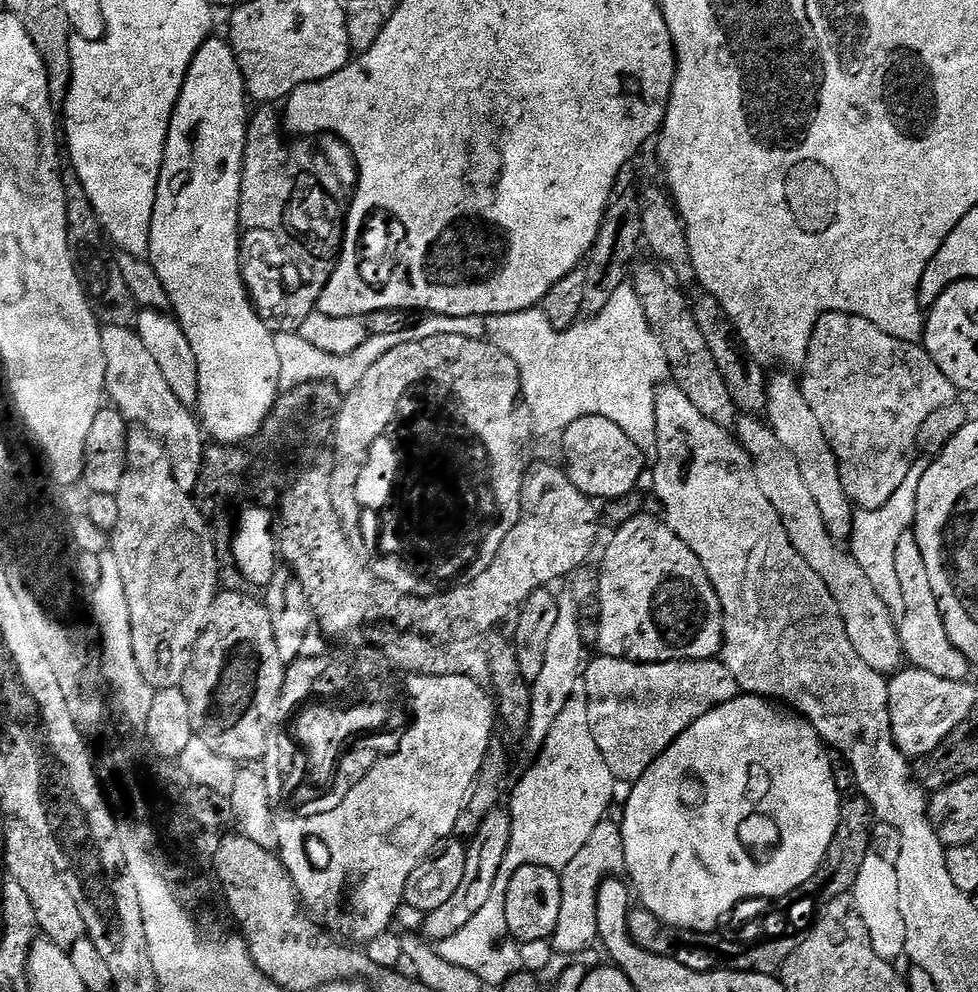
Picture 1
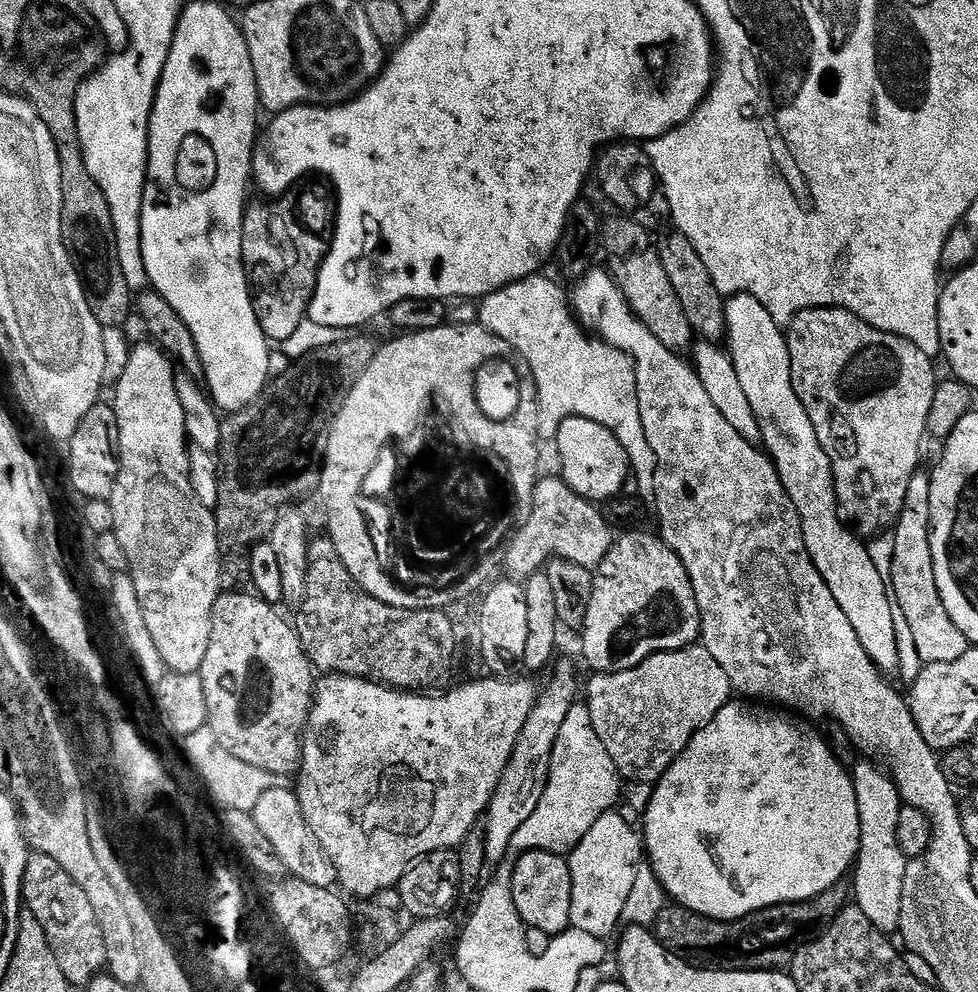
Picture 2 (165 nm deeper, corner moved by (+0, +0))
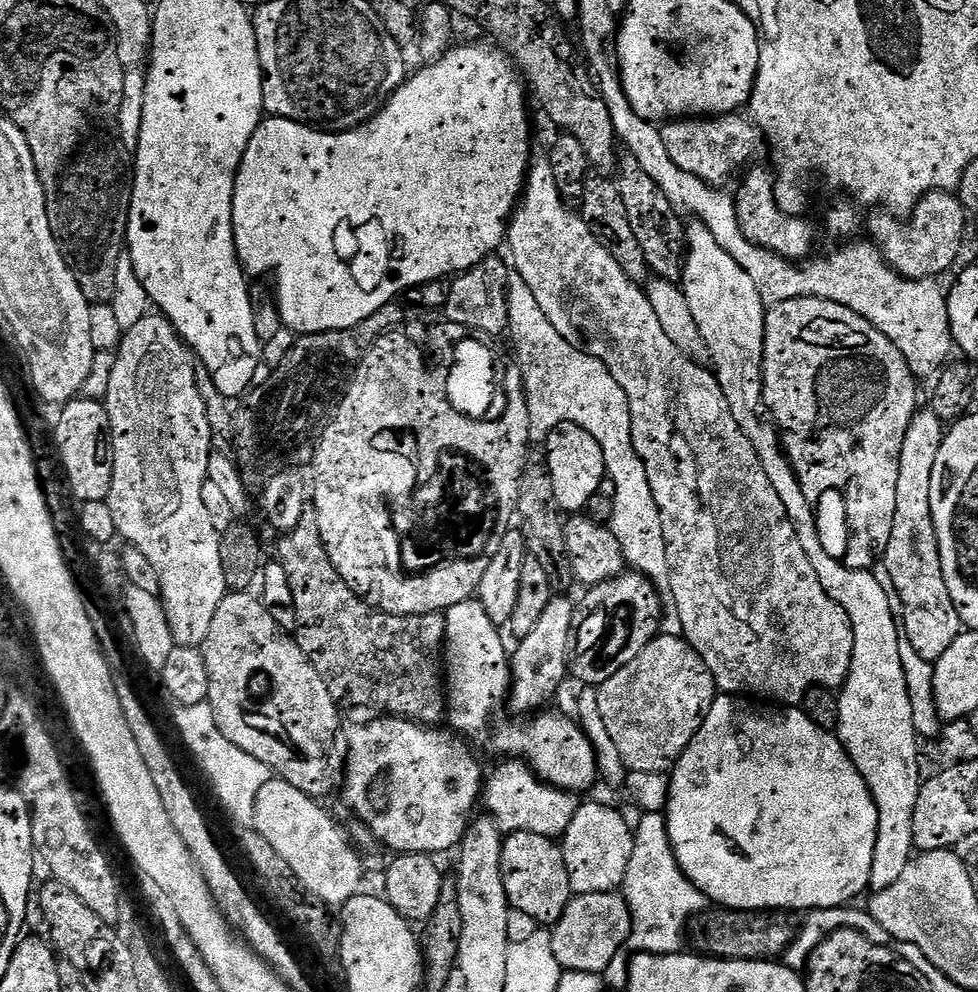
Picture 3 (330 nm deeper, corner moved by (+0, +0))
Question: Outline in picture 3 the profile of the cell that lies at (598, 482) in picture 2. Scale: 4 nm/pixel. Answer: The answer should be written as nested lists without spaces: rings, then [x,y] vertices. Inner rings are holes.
[[[560,424],[552,432],[547,433],[548,457],[546,463],[550,470],[550,478],[554,482],[554,498],[558,502],[561,513],[580,514],[606,484],[606,458],[602,458],[602,446],[594,442],[593,436],[586,434],[582,426]]]

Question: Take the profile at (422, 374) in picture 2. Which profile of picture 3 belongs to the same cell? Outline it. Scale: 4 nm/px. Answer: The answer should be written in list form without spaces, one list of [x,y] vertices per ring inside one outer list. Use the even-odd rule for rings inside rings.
[[[441,321],[440,325],[432,332],[432,346],[428,347],[425,352],[410,337],[403,336],[402,333],[403,331],[393,330],[379,336],[376,345],[364,355],[364,361],[354,369],[352,383],[348,385],[343,393],[342,399],[328,423],[328,428],[325,429],[324,435],[319,440],[319,445],[315,449],[314,463],[311,465],[311,467],[313,466],[313,476],[312,480],[310,476],[310,500],[314,508],[316,504],[314,515],[318,522],[318,530],[322,534],[322,542],[326,546],[326,554],[330,554],[330,562],[334,562],[334,570],[338,570],[338,574],[344,577],[346,583],[354,590],[354,594],[358,594],[378,612],[394,614],[395,616],[425,616],[435,612],[447,613],[450,604],[449,601],[443,600],[443,596],[447,592],[454,591],[455,588],[464,588],[463,595],[468,598],[477,595],[482,578],[486,574],[487,567],[490,566],[490,558],[498,554],[502,548],[505,535],[515,521],[518,490],[521,488],[524,469],[530,463],[527,456],[532,437],[529,434],[529,406],[525,400],[523,385],[518,384],[513,391],[511,390],[506,402],[506,410],[496,421],[466,417],[458,410],[454,410],[454,406],[450,404],[450,398],[447,397],[448,373],[445,369],[449,367],[452,353],[457,344],[468,338],[466,328],[459,326],[457,323]],[[384,496],[388,496],[386,502],[390,506],[392,526],[400,544],[400,556],[392,548],[386,549],[385,552],[376,548],[376,535],[380,532],[380,523],[388,516],[387,510],[384,509]],[[400,558],[412,572],[422,572],[424,570],[429,570],[429,572],[424,572],[421,576],[407,576],[404,573],[403,566],[400,565]]]

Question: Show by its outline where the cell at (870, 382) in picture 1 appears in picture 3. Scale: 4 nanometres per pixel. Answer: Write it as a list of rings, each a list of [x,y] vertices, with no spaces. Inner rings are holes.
[[[794,298],[790,302],[778,302],[771,305],[764,313],[764,361],[762,362],[762,378],[764,379],[764,404],[768,408],[768,416],[782,433],[784,453],[787,454],[798,482],[810,501],[819,501],[819,496],[827,494],[831,488],[844,492],[844,508],[848,511],[848,528],[852,537],[848,540],[848,549],[842,553],[844,565],[854,570],[867,572],[877,567],[883,557],[886,546],[890,546],[890,530],[894,530],[894,510],[898,506],[898,466],[902,458],[902,442],[906,442],[906,430],[916,417],[917,377],[910,370],[906,358],[902,358],[902,350],[886,338],[873,324],[866,322],[854,310],[846,306],[838,306],[838,302],[826,302],[822,298]]]

